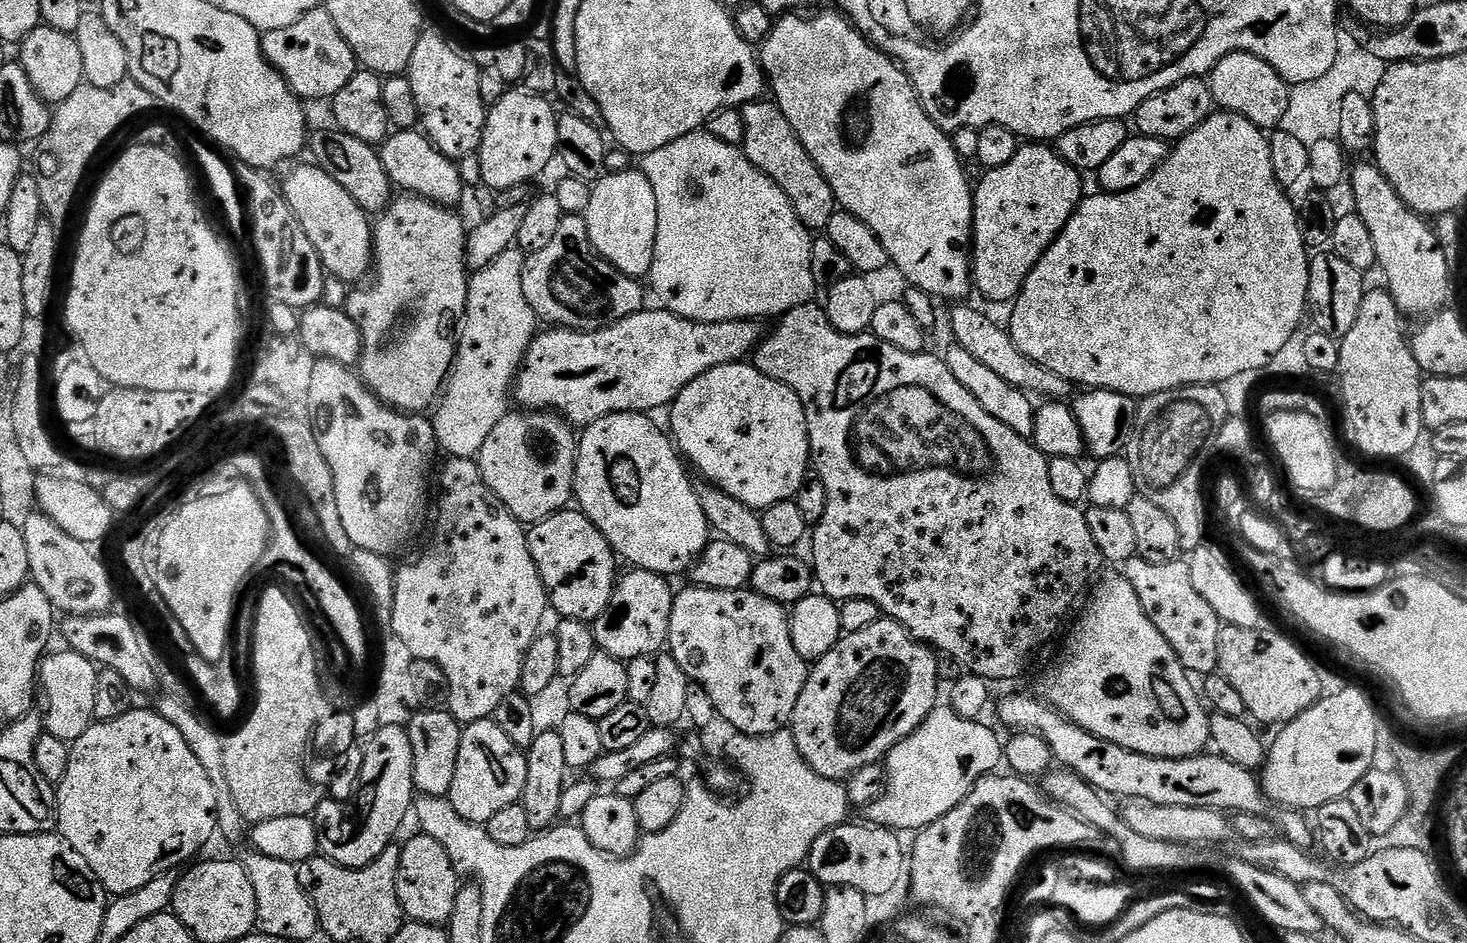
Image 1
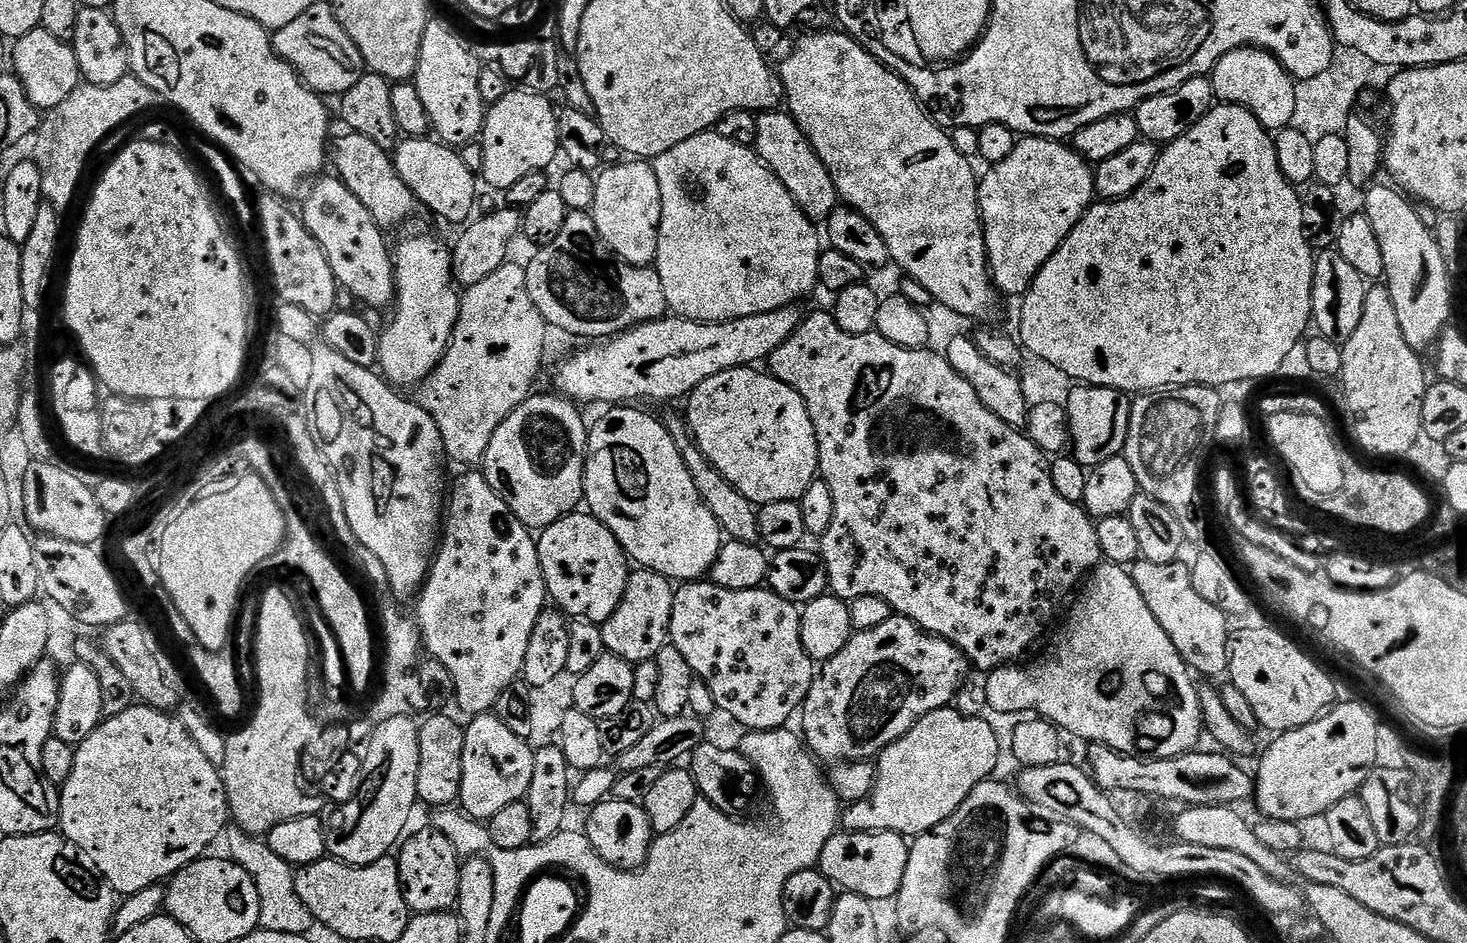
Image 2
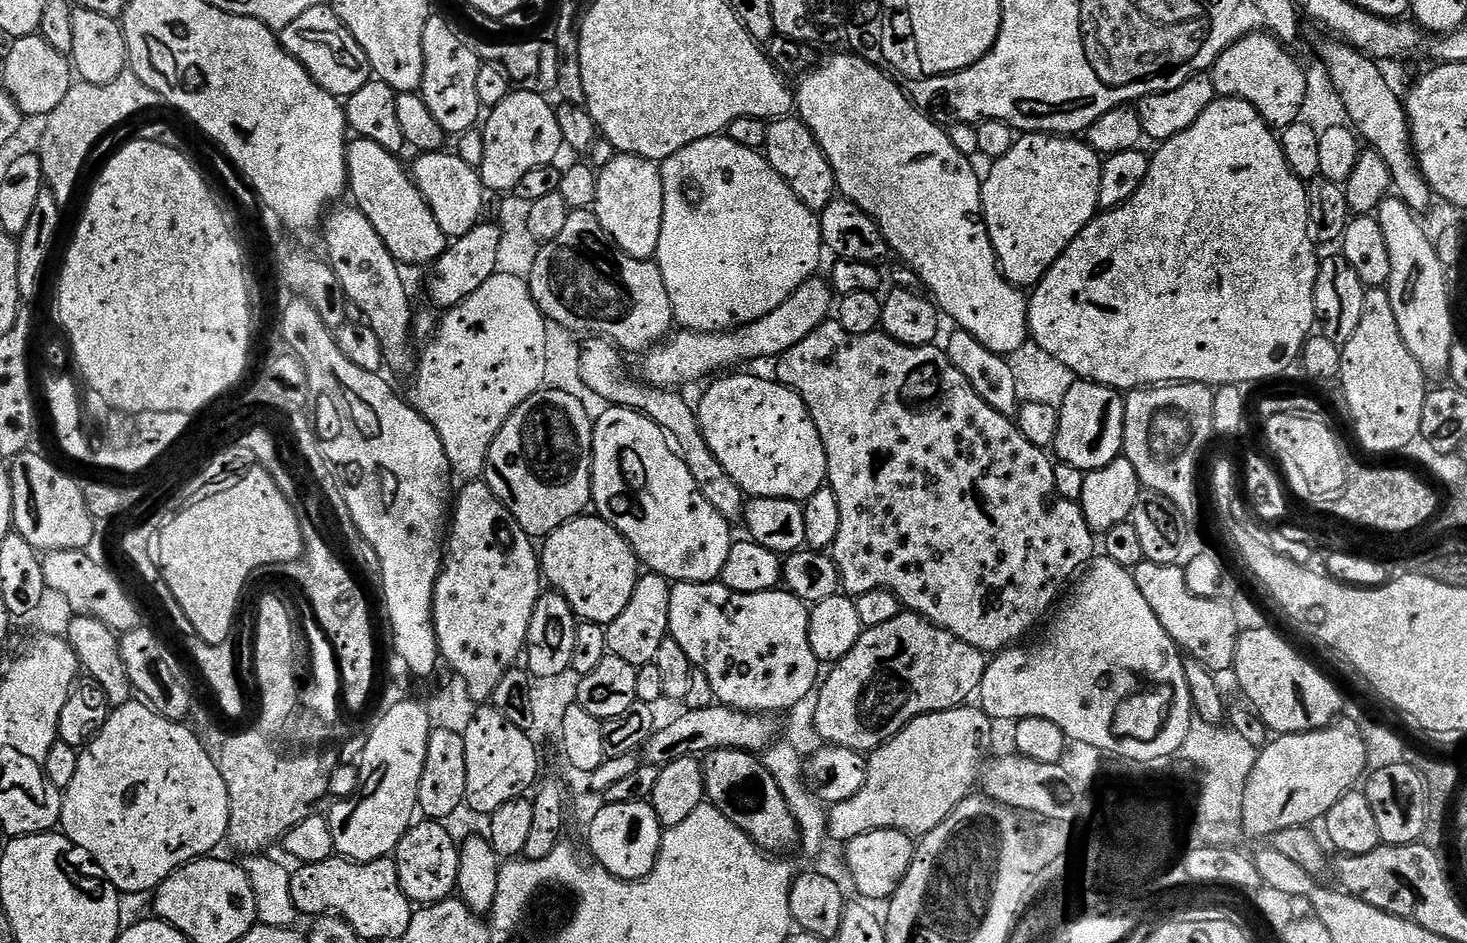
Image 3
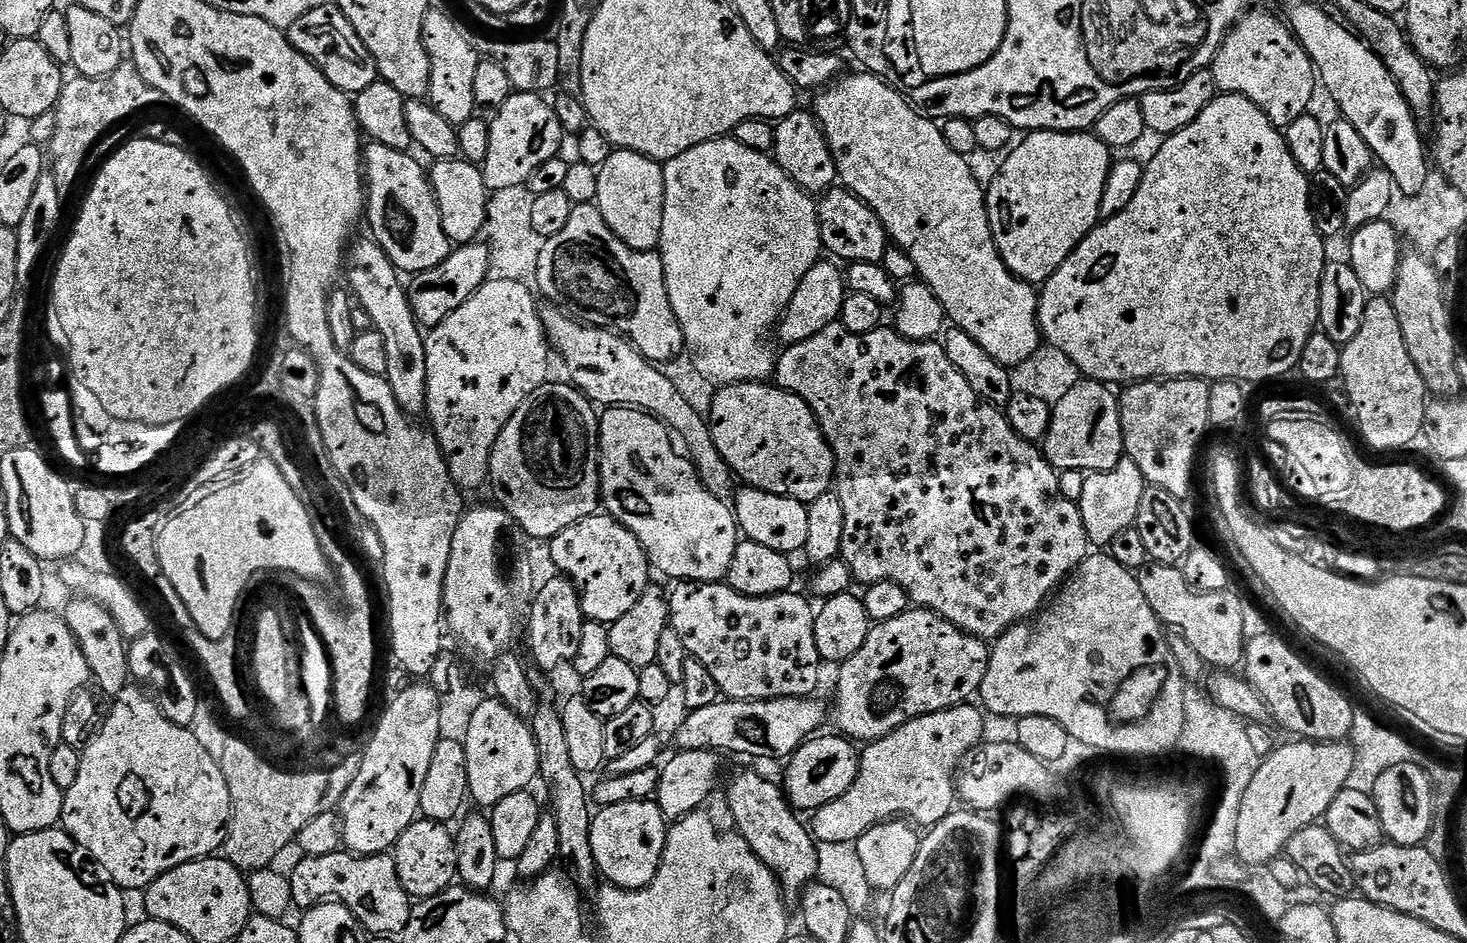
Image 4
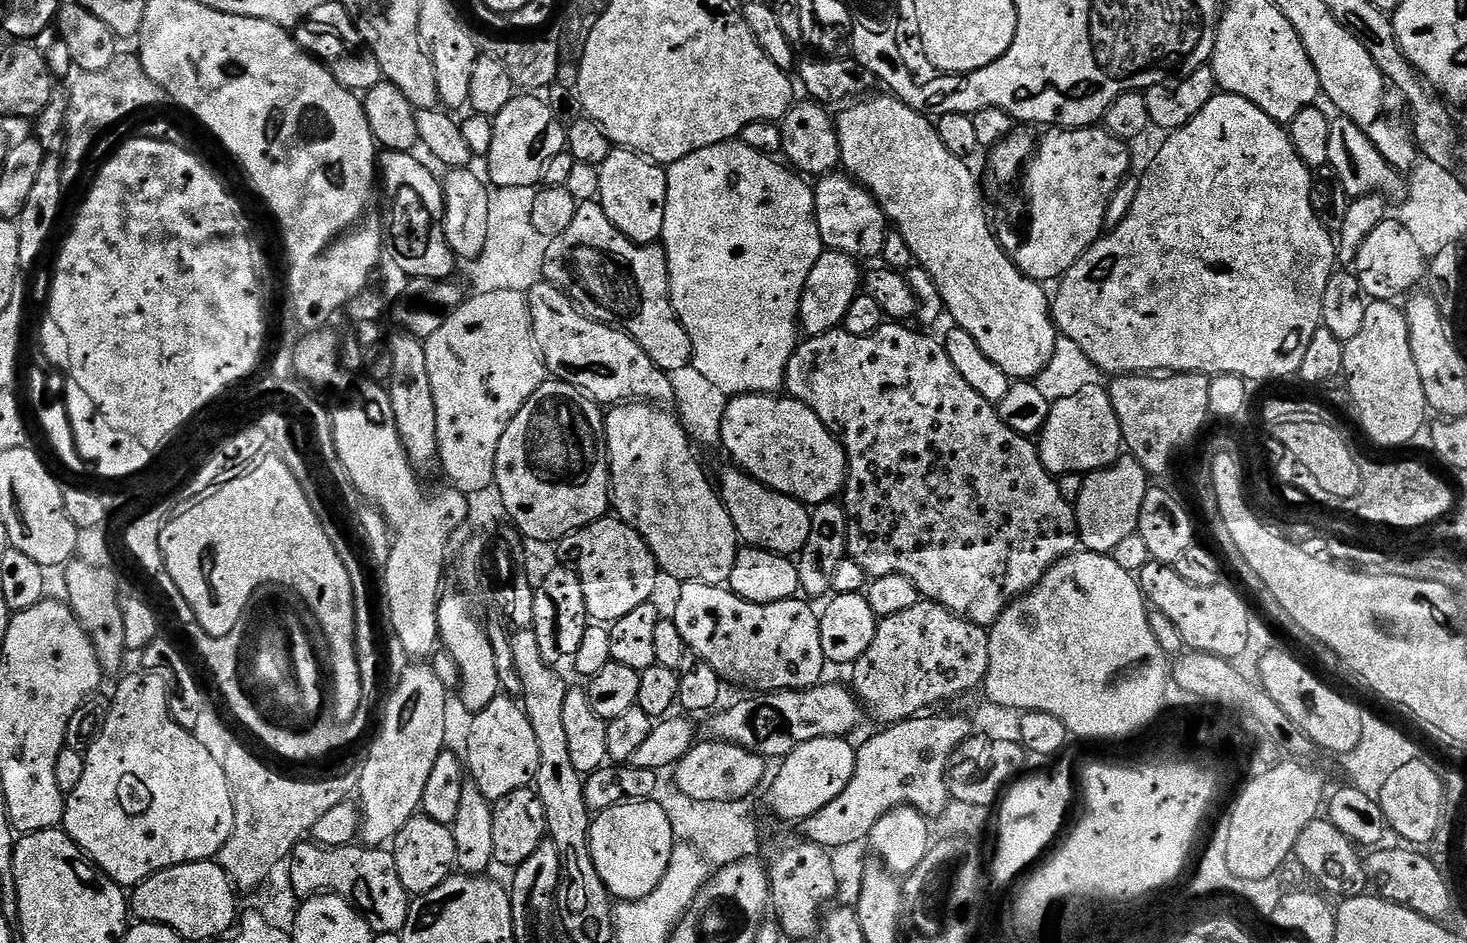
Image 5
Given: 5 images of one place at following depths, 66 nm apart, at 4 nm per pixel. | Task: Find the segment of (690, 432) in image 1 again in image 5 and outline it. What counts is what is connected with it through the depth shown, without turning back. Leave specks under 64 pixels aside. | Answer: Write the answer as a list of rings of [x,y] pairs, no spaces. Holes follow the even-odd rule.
[[[750,392],[747,396],[731,397],[725,408],[725,417],[722,418],[720,444],[722,448],[725,448],[732,455],[731,463],[739,468],[740,471],[745,472],[748,476],[754,477],[756,481],[760,484],[765,484],[767,488],[772,488],[776,492],[781,492],[784,496],[794,498],[805,506],[815,506],[835,501],[843,493],[844,481],[848,479],[848,455],[844,453],[844,448],[840,445],[840,441],[832,435],[831,430],[818,418],[818,414],[814,414],[814,410],[810,410],[810,406],[806,406],[802,402],[793,400],[784,394]]]

